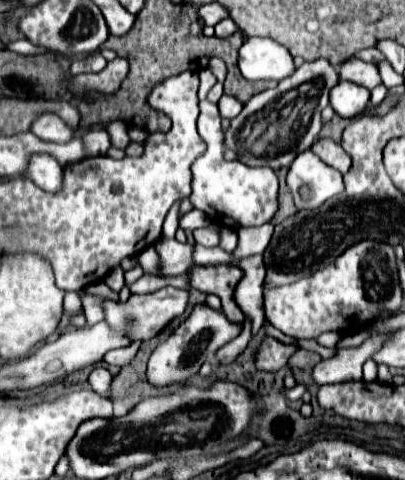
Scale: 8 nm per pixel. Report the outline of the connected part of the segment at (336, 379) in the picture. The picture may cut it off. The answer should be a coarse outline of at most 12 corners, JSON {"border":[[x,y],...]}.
{"border":[[389,335],[337,351],[313,369],[313,385],[361,379],[369,353]]}

